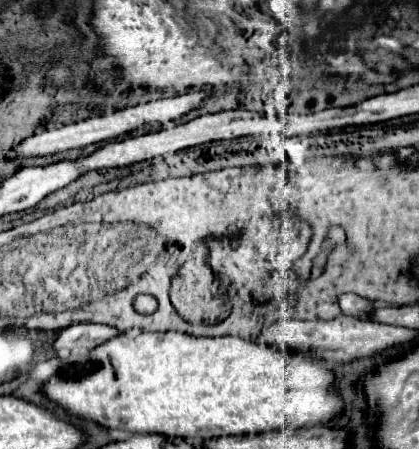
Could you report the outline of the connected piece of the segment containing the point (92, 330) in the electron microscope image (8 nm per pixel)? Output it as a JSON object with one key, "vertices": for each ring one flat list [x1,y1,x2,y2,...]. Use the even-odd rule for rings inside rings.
{"vertices":[[73,324,67,330,61,330,53,342,55,350,69,348,72,353,87,356,96,346,123,334,107,324]]}

